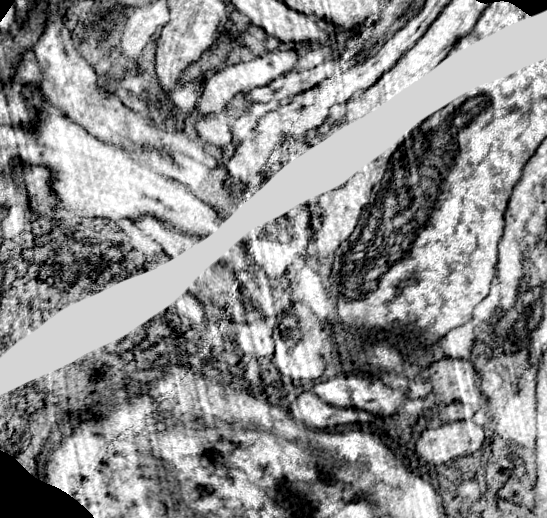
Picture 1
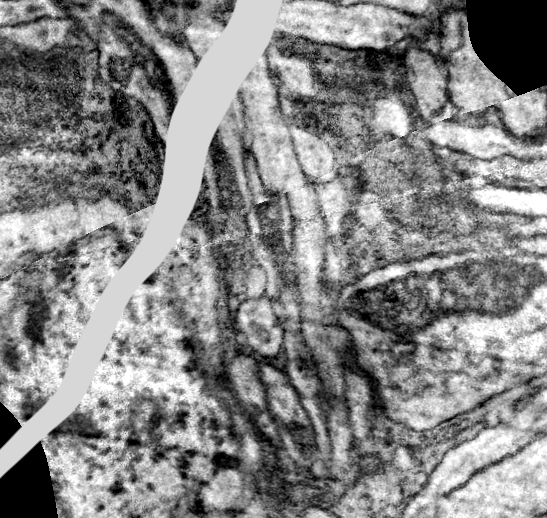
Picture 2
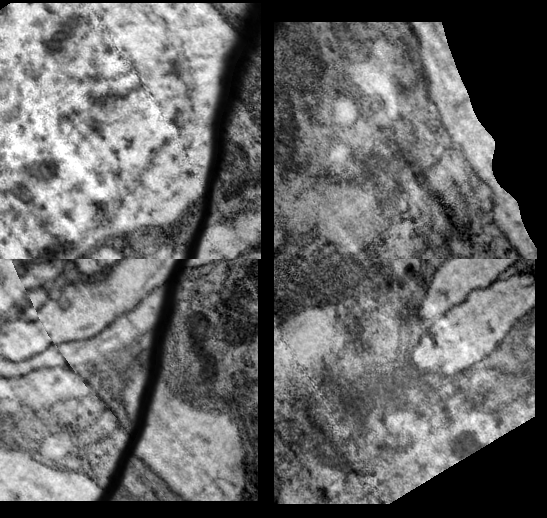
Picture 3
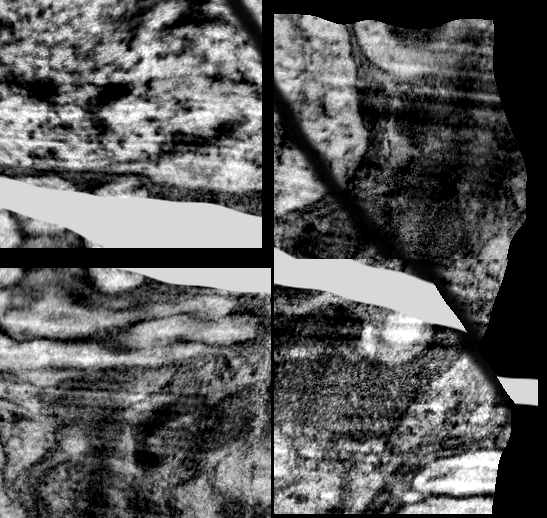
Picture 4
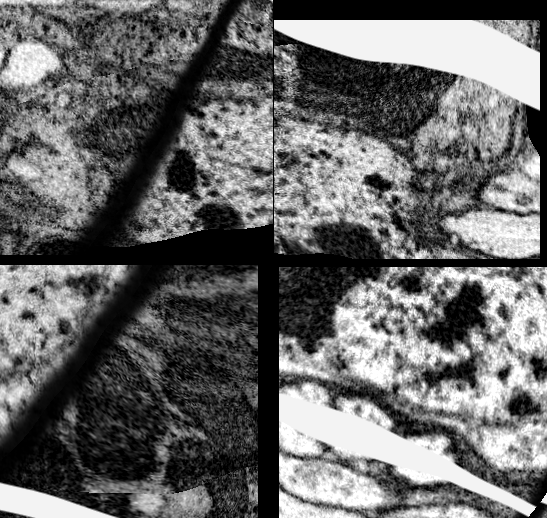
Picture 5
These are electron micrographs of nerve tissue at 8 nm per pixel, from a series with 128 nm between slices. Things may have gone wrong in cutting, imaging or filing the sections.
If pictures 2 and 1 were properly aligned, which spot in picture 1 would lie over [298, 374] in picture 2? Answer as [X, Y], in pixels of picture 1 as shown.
[363, 363]

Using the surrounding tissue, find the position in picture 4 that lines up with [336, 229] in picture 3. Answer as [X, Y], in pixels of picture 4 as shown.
[380, 341]

